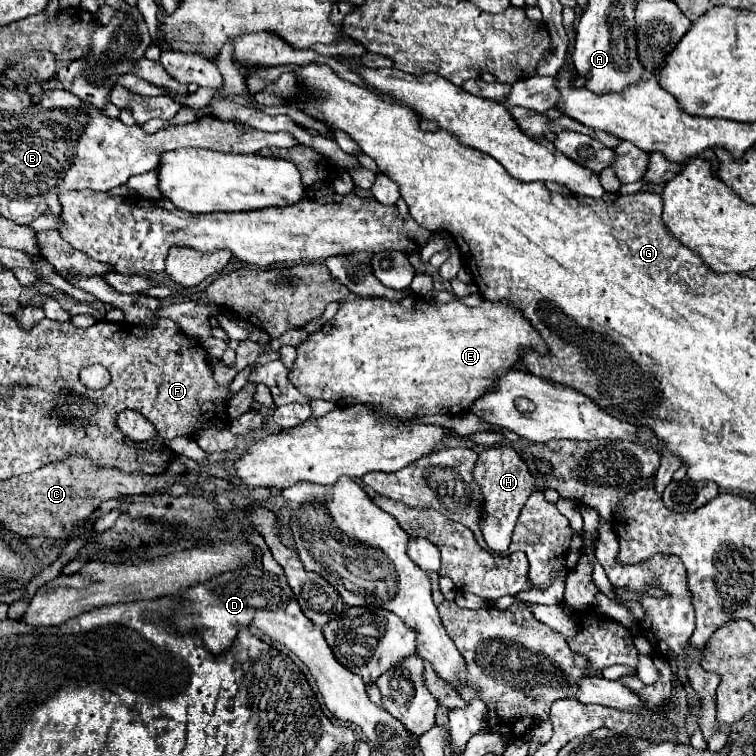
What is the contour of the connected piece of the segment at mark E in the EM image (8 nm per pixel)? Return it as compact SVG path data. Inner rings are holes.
M408 294L402 300L388 300L388 298L354 298L354 300L346 300L340 304L338 312L334 314L334 322L332 324L324 324L318 332L310 334L306 338L306 342L302 342L296 352L296 362L288 374L290 382L308 398L320 398L320 400L328 400L336 406L348 406L348 404L376 404L380 408L380 414L386 418L398 418L398 420L412 420L412 418L422 418L422 416L432 416L432 414L466 414L472 406L472 400L478 400L480 396L492 392L496 388L496 380L506 372L516 368L516 364L522 360L524 352L528 350L536 350L540 356L548 354L548 346L544 344L544 340L540 338L540 334L536 332L536 328L532 328L530 320L524 320L522 312L518 312L516 308L510 306L508 300L500 300L500 302L492 302L492 300L482 300L482 304L478 306L466 306L460 300L450 300L450 302L436 302L428 296L418 296L418 294Z

